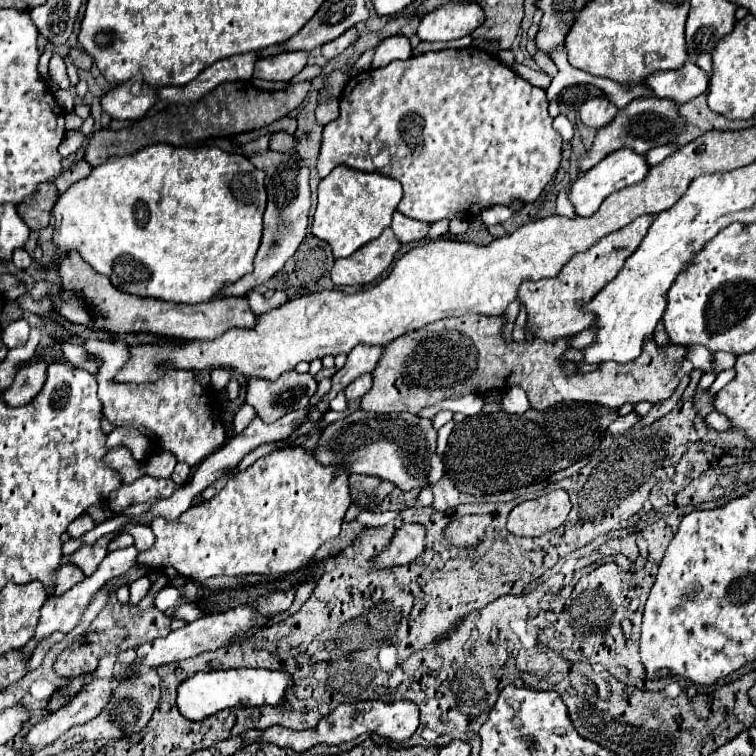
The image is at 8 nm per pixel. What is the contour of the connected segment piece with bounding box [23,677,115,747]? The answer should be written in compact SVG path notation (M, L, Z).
M93 677L91 683L85 685L83 691L69 705L61 707L59 711L51 713L41 723L33 725L31 731L27 733L27 737L23 737L23 741L29 747L53 743L57 737L61 737L73 725L87 723L93 717L97 717L105 709L105 705L111 701L113 689L115 689L115 679Z

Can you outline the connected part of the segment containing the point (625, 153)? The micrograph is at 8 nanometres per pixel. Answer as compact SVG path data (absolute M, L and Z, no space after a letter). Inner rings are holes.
M617 149L617 151L609 153L605 159L601 159L595 167L591 167L585 175L581 175L571 185L569 201L575 205L577 215L589 217L599 209L599 205L605 201L605 197L609 197L611 193L615 193L615 191L619 191L623 187L629 187L629 185L635 185L635 183L643 181L647 177L649 169L651 169L651 165L647 163L645 155L639 155L633 149Z

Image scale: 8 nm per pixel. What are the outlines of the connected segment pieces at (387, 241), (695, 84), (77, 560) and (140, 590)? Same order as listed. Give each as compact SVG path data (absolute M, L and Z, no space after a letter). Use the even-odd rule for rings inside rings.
M387 227L379 239L371 241L345 259L335 259L331 269L331 279L335 285L369 285L373 283L395 259L399 251L399 239Z
M685 61L683 69L651 73L645 83L655 91L659 99L671 99L677 105L683 105L707 91L709 77L695 63Z
M107 533L107 535L99 537L97 541L93 541L93 543L89 543L89 545L83 545L75 555L64 555L61 565L77 565L85 575L91 575L91 573L99 567L99 563L103 561L103 557L107 555L107 545L109 545L115 537L117 537L115 533Z
M141 577L141 579L133 581L133 583L129 585L129 589L131 589L131 603L137 605L137 603L151 591L151 581L149 581L147 577Z

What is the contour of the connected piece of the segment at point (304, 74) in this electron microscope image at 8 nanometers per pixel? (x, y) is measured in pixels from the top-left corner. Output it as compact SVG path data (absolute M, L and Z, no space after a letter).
M313 65L313 66L306 66L299 74L297 74L291 81L289 82L289 85L294 85L295 83L299 83L301 81L311 81L315 77L319 76L322 72L322 68Z

